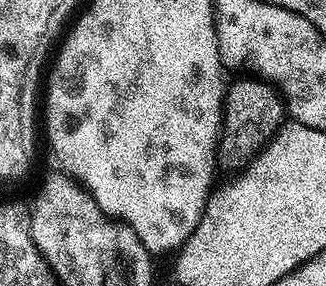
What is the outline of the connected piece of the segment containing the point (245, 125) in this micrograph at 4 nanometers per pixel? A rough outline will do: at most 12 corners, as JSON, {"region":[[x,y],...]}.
{"region":[[258,75],[230,81],[216,165],[245,170],[287,120]]}

